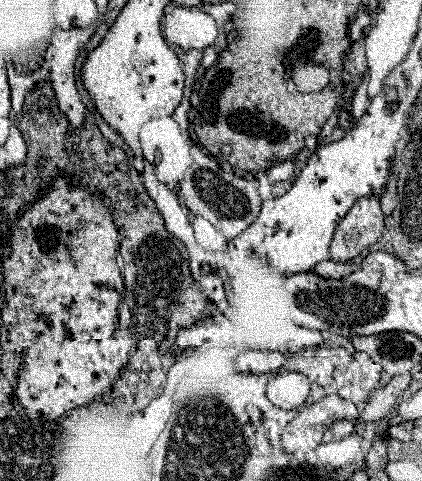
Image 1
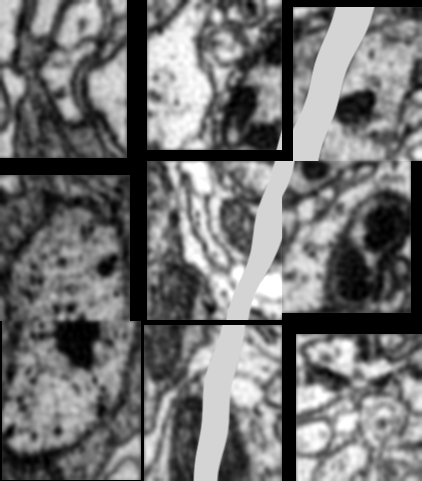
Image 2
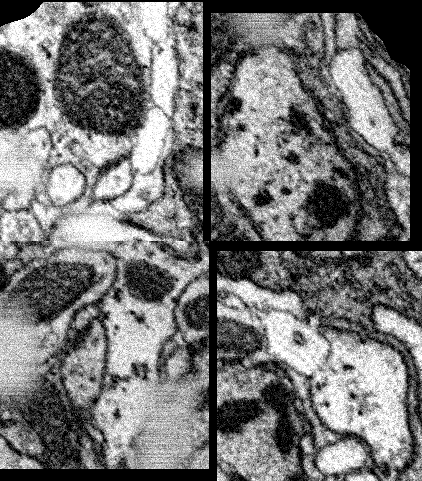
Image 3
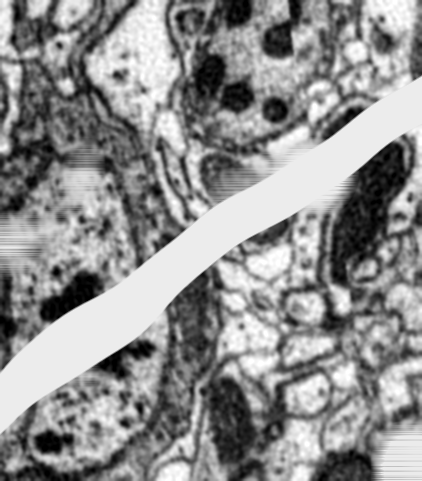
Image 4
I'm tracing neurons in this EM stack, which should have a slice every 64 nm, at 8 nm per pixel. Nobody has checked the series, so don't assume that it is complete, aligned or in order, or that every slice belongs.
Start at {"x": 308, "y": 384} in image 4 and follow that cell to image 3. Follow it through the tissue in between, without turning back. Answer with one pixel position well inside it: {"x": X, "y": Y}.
{"x": 64, "y": 182}

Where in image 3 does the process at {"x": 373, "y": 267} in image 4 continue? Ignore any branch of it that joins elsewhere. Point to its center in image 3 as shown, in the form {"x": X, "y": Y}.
{"x": 81, "y": 320}

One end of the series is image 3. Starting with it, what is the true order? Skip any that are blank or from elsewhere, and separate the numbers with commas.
3, 1, 2, 4

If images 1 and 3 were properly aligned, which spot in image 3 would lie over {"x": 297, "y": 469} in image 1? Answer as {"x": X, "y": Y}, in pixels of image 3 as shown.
{"x": 19, "y": 125}

